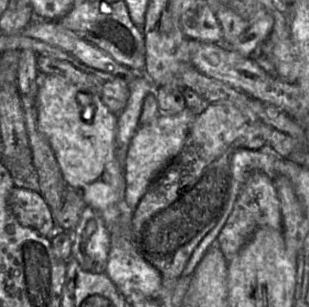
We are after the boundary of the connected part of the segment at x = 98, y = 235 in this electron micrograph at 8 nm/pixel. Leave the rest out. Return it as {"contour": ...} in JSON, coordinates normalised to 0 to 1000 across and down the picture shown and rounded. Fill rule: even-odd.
{"contour":[[[275,671],[262,710],[236,749],[236,798],[233,798],[233,837],[236,847],[259,857],[275,840],[294,840],[314,850],[324,863],[304,863],[288,879],[275,879],[294,889],[340,889],[340,860],[350,844],[359,808],[356,765],[346,752],[333,710],[324,697],[288,671]]]}

